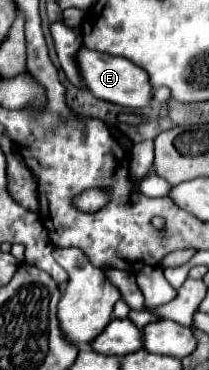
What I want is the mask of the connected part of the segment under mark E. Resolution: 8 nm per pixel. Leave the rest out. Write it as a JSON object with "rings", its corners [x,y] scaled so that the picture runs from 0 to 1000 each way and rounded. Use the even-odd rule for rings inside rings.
{"rings":[[[392,127],[373,143],[373,181],[383,181],[383,203],[402,208],[411,235],[431,241],[431,251],[450,262],[526,273],[574,289],[612,289],[612,295],[699,295],[727,284],[737,251],[727,251],[699,192],[679,192],[660,176],[622,170],[612,159],[431,138],[431,132]]]}

